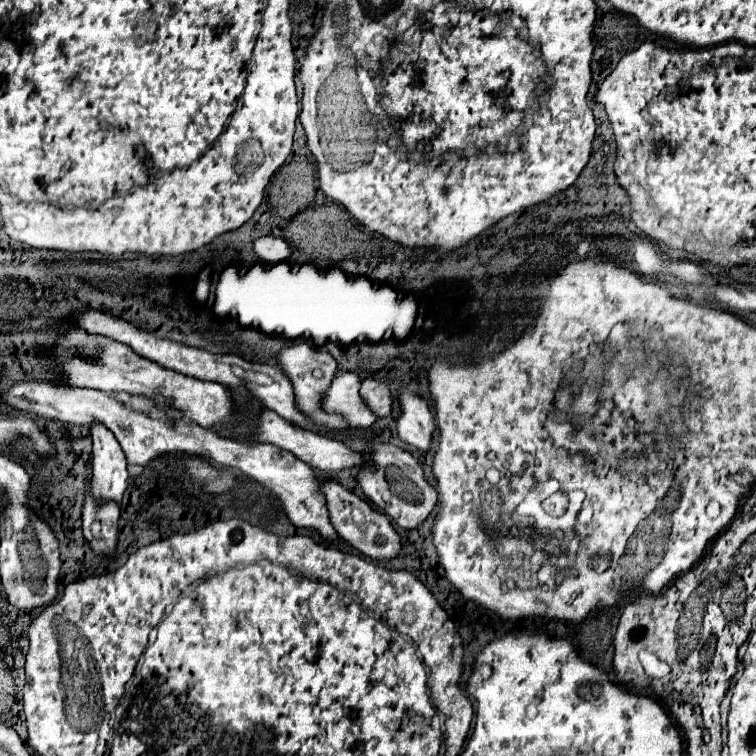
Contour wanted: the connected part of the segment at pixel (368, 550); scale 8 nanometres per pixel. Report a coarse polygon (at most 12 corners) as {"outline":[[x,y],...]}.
{"outline":[[336,480],[322,482],[330,520],[358,552],[390,562],[402,542],[388,516]]}

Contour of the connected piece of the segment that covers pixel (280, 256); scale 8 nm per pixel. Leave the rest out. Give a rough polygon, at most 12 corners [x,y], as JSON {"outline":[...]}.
{"outline":[[274,236],[254,242],[254,252],[270,264],[292,256],[292,246]]}

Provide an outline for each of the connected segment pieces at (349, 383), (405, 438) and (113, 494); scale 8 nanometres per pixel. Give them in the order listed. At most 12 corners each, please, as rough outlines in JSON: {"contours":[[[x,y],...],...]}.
{"contours":[[[338,374],[324,396],[330,414],[352,426],[370,428],[378,420],[360,396],[362,378]],[[408,390],[398,400],[400,440],[428,452],[436,430],[428,404]],[[92,426],[94,502],[122,502],[126,456],[110,430]]]}

